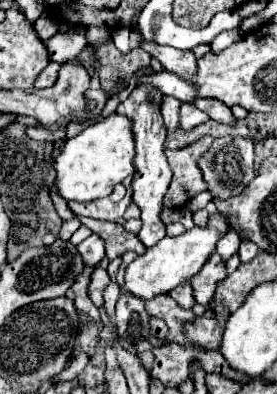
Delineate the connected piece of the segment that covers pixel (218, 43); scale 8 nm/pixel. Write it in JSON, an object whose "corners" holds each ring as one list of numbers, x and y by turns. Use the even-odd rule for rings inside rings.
{"corners":[[234,28,234,30,226,30,226,32,220,32,214,40,212,40,212,44,210,44,210,48,212,48,212,52,218,52,218,50,224,50,224,48,228,48,234,40,238,40,238,38,242,38,242,30,240,28]]}

